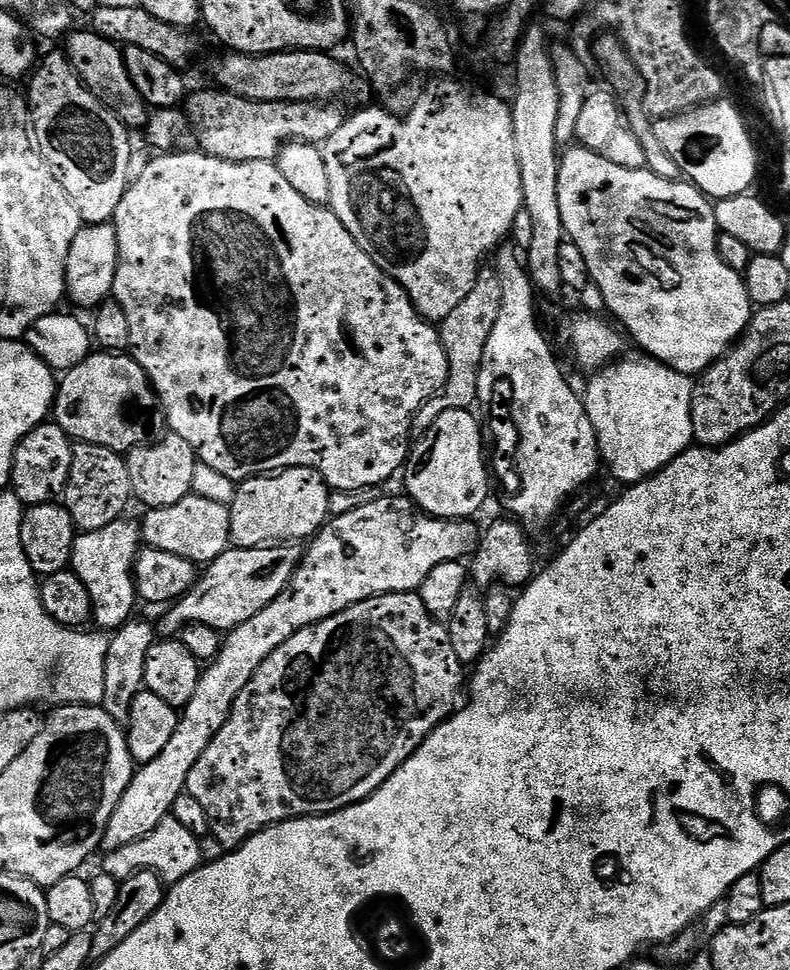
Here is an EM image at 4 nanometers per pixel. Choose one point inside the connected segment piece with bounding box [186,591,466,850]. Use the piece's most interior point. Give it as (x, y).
(327, 718)

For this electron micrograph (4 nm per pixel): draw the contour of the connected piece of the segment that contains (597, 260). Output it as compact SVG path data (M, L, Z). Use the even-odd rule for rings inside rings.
M572 146L568 153L560 156L560 173L558 174L558 210L562 210L562 222L567 239L582 250L582 258L586 258L586 266L592 275L591 283L602 290L605 309L622 325L623 331L636 339L636 344L641 348L641 353L647 354L651 359L658 360L667 368L678 370L682 375L695 378L701 372L705 372L719 356L724 355L746 330L746 326L752 320L754 305L750 294L744 285L741 273L730 270L726 262L716 249L718 229L716 226L716 209L713 201L705 196L695 184L685 182L683 179L667 180L658 178L658 174L648 171L647 167L640 169L627 168L625 165L616 165L610 162L599 151L592 151L581 146Z

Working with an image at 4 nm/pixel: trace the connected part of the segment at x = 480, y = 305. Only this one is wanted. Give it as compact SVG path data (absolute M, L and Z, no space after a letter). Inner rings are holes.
M481 267L480 272L476 276L474 286L470 290L470 294L466 294L466 298L462 298L462 302L458 302L455 310L444 320L439 321L438 331L440 341L446 350L446 358L448 359L448 377L444 383L444 391L433 396L423 408L417 410L416 415L412 417L412 436L419 438L426 434L426 430L430 430L430 426L434 422L434 418L438 418L438 414L442 414L448 408L467 408L473 407L472 403L478 400L478 374L482 366L482 354L486 354L486 342L490 339L490 330L494 330L494 322L498 322L498 310L502 306L502 286L500 280L496 276L495 271L491 267Z

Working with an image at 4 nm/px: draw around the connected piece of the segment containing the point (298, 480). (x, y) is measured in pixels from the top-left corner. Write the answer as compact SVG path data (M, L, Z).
M284 468L275 474L239 481L228 509L233 548L262 548L281 542L311 541L328 523L328 483L313 468Z

